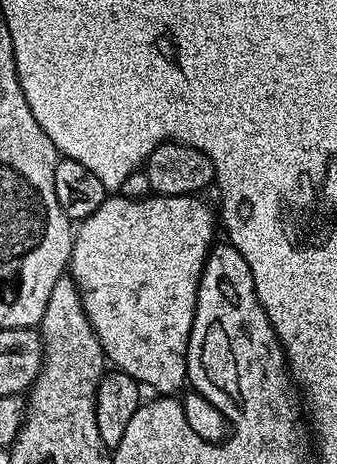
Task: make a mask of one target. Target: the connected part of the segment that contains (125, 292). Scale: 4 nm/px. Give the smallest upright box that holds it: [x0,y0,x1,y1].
[68,195,215,395]

